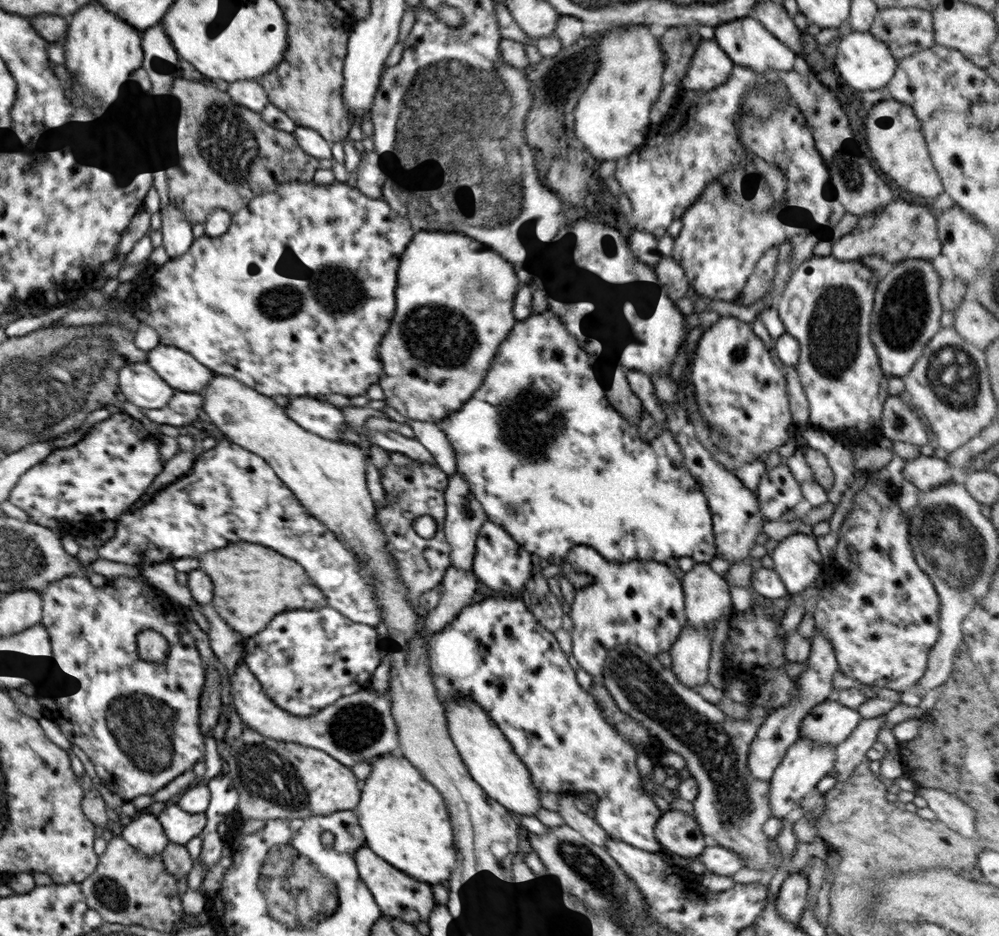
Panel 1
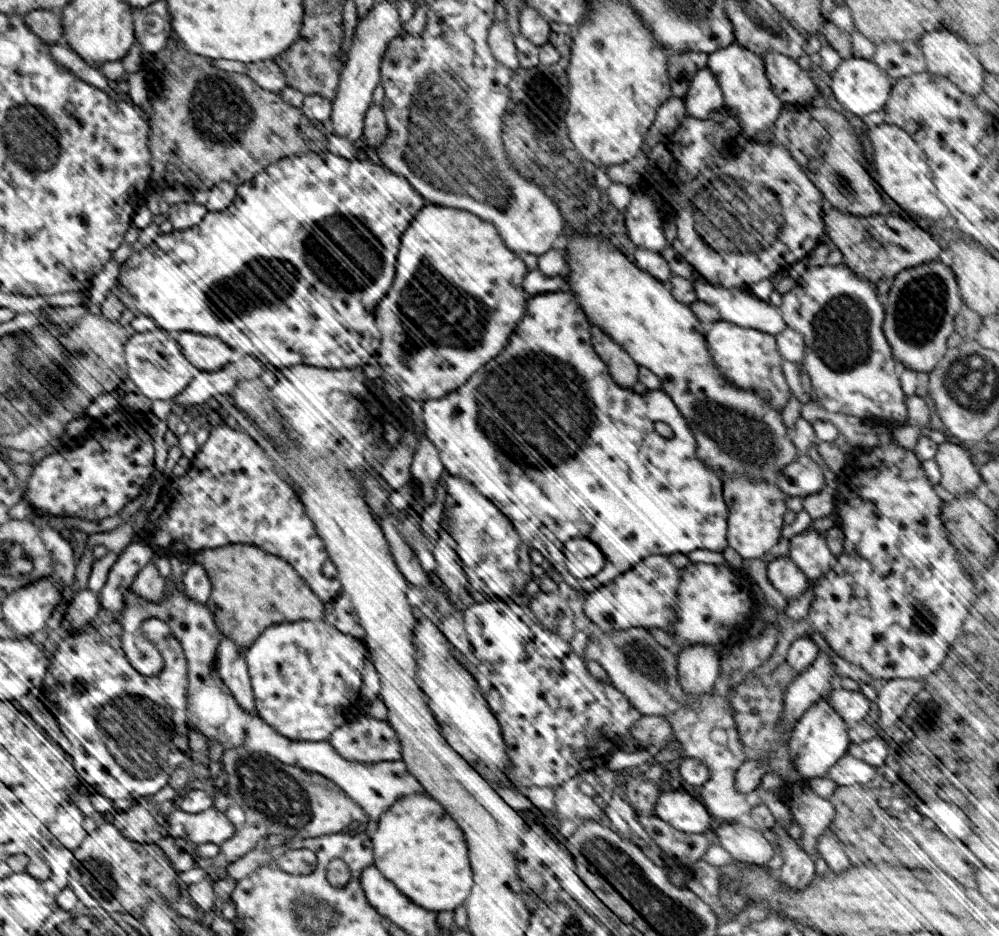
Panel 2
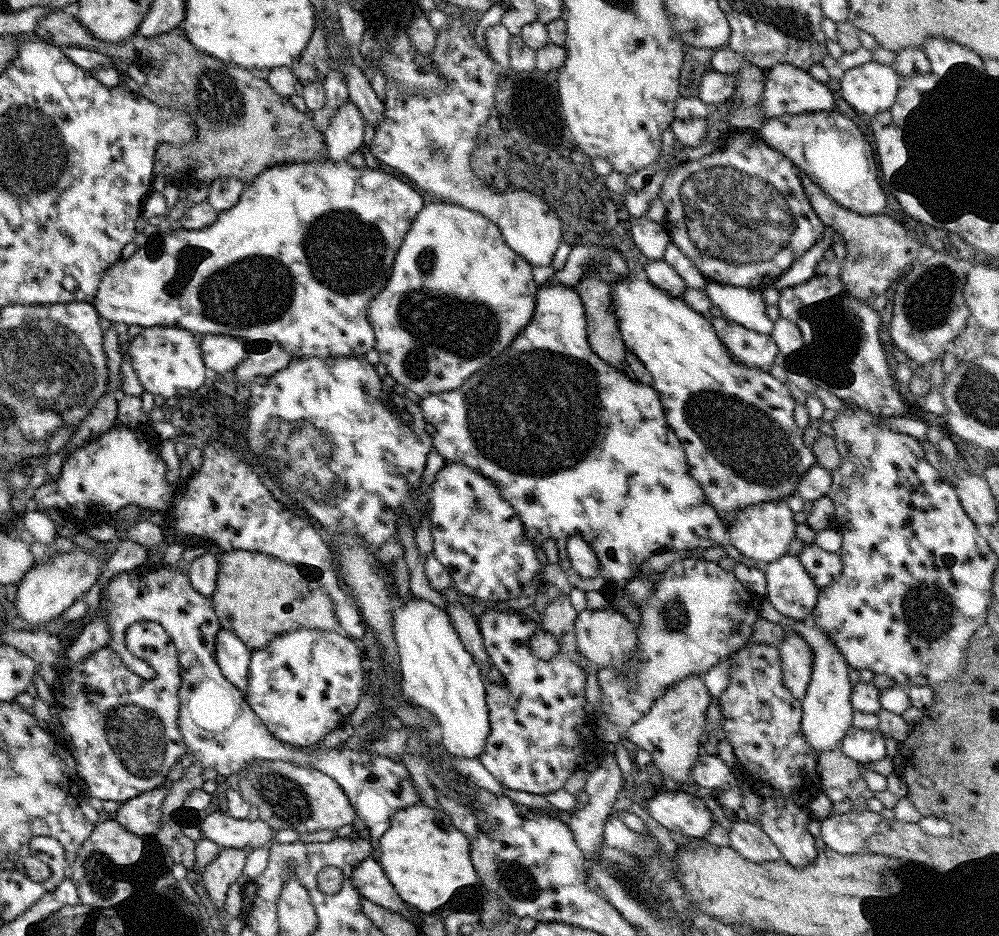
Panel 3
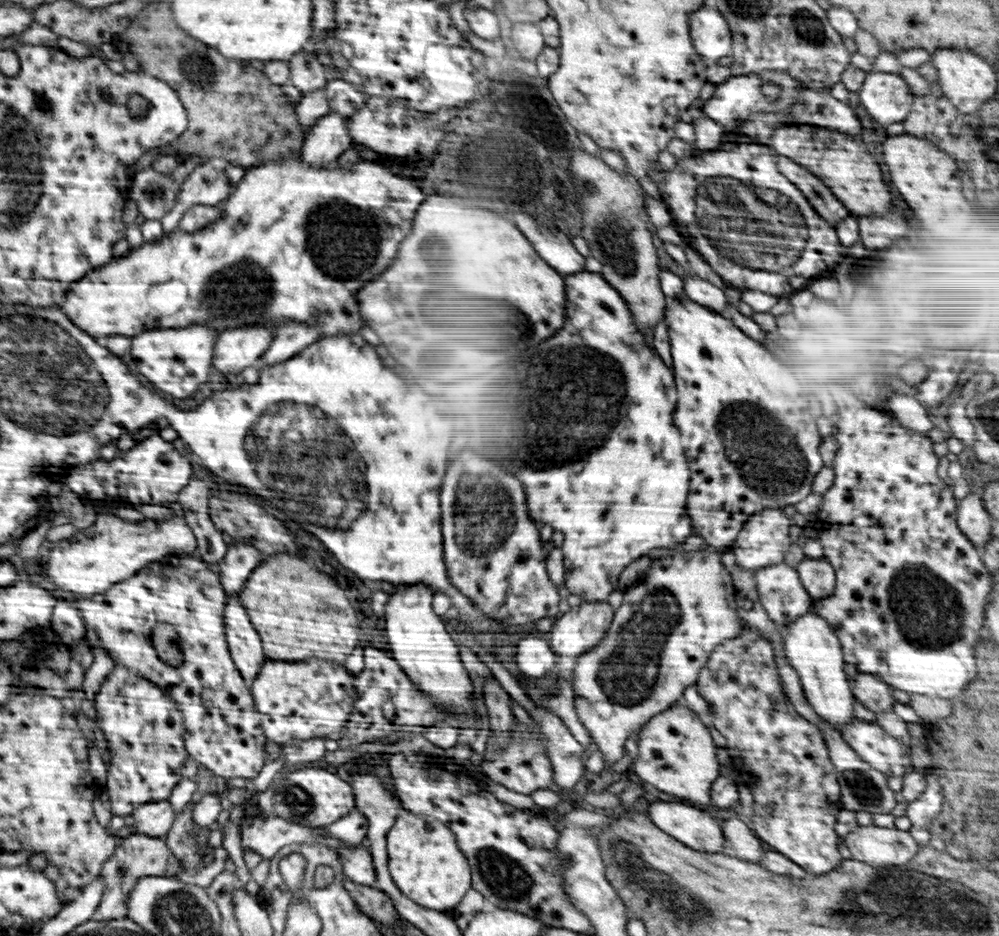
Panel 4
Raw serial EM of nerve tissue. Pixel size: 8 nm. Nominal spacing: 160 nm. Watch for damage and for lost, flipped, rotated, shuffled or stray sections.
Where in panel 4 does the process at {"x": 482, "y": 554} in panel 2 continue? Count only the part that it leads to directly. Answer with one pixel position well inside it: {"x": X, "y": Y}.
{"x": 490, "y": 551}

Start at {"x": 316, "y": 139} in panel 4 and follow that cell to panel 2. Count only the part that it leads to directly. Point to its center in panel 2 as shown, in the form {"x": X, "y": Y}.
{"x": 361, "y": 75}

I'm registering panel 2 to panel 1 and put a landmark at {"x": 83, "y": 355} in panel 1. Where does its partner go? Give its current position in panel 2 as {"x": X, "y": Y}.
{"x": 92, "y": 333}

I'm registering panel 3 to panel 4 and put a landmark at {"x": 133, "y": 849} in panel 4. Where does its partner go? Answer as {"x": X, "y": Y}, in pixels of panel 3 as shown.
{"x": 113, "y": 837}

